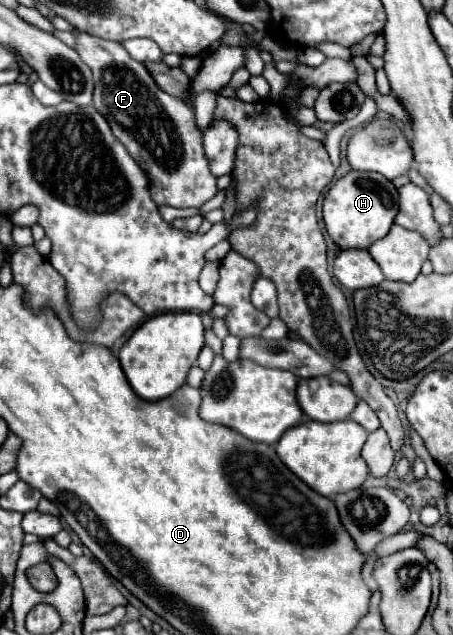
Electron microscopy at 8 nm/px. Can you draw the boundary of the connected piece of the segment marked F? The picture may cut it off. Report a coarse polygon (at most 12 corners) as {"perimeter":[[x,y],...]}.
{"perimeter":[[79,29],[93,107],[157,205],[199,209],[217,179],[193,107],[123,45]]}

